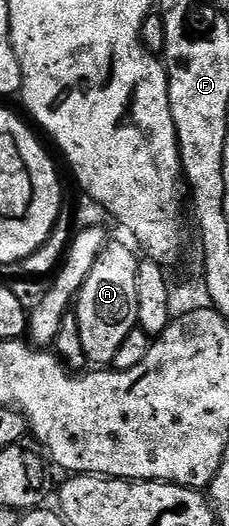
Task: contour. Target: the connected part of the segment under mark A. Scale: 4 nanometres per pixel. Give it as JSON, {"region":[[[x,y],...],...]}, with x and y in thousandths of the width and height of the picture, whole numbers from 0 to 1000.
{"region":[[[472,462],[406,513],[389,513],[389,529],[371,529],[371,544],[319,586],[323,601],[362,618],[354,658],[384,686],[415,696],[498,694],[528,650],[546,650],[598,620],[598,506],[611,489],[590,487],[594,473],[576,471]]]}

